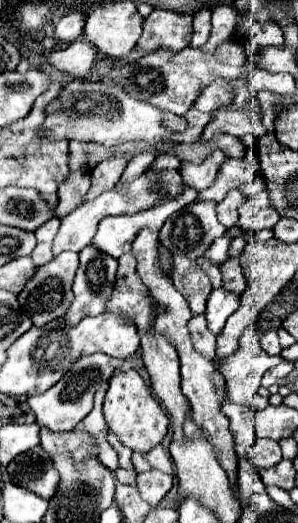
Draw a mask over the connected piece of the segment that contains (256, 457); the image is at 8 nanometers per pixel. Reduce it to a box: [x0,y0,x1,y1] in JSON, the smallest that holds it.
[249,440,281,468]

